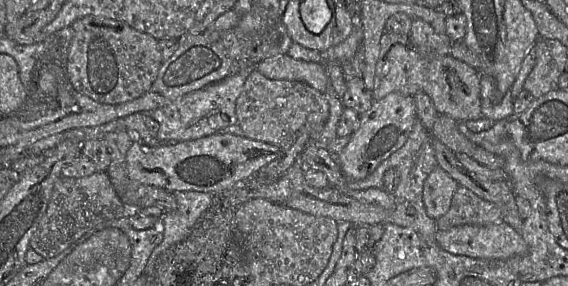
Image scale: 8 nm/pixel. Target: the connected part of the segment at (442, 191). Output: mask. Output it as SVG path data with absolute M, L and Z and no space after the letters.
M440 166L433 169L423 185L423 202L430 218L437 220L448 212L458 185Z

